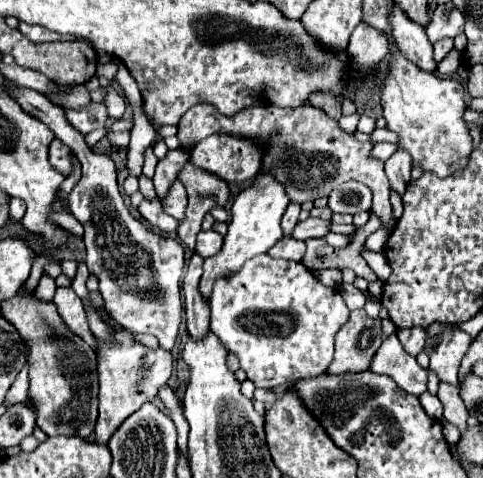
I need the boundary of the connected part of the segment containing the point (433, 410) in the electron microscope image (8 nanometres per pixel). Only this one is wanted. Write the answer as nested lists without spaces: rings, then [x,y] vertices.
[[[424,393],[424,395],[420,397],[420,403],[422,403],[424,411],[426,411],[430,417],[442,421],[442,411],[444,411],[444,409],[442,409],[442,403],[440,403],[440,399],[438,399],[436,395],[432,395],[432,393]]]

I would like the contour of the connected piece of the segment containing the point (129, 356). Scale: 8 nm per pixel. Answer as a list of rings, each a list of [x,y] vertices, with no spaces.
[[[112,329],[118,343],[104,343],[98,341],[98,377],[100,377],[100,415],[96,423],[96,443],[108,445],[114,431],[128,419],[134,411],[138,411],[144,403],[156,397],[158,389],[166,385],[172,375],[172,355],[158,349],[146,349],[132,339],[130,331],[116,331]]]

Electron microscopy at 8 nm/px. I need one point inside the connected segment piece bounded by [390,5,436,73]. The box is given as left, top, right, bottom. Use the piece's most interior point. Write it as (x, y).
(412, 39)

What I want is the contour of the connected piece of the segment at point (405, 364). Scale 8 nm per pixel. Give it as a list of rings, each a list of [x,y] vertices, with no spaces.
[[[396,335],[384,339],[382,347],[370,363],[370,371],[390,375],[400,389],[412,395],[422,395],[428,387],[428,371],[422,369],[412,355],[408,355]]]

